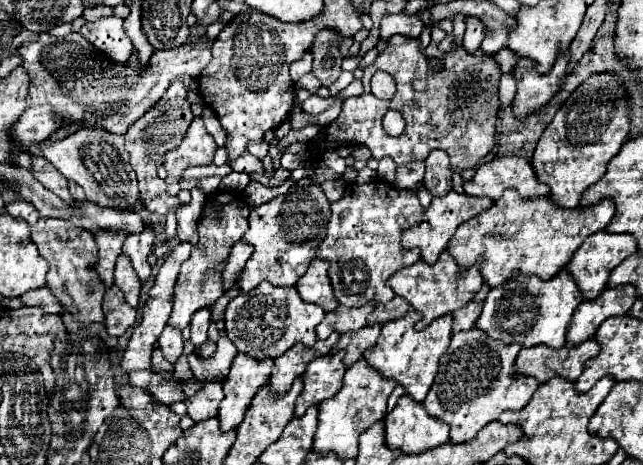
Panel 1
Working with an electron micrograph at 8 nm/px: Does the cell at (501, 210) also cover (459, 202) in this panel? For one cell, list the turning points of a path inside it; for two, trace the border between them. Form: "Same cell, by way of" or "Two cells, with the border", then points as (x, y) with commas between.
Two cells, with the border (446, 249), (448, 243), (453, 239), (457, 228), (462, 223), (469, 222), (470, 219), (481, 214), (482, 211), (492, 207), (494, 201)

